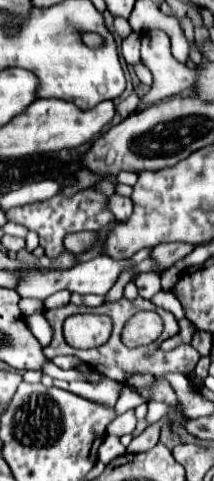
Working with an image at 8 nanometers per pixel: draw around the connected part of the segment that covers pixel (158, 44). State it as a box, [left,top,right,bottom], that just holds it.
[142,30,196,104]

